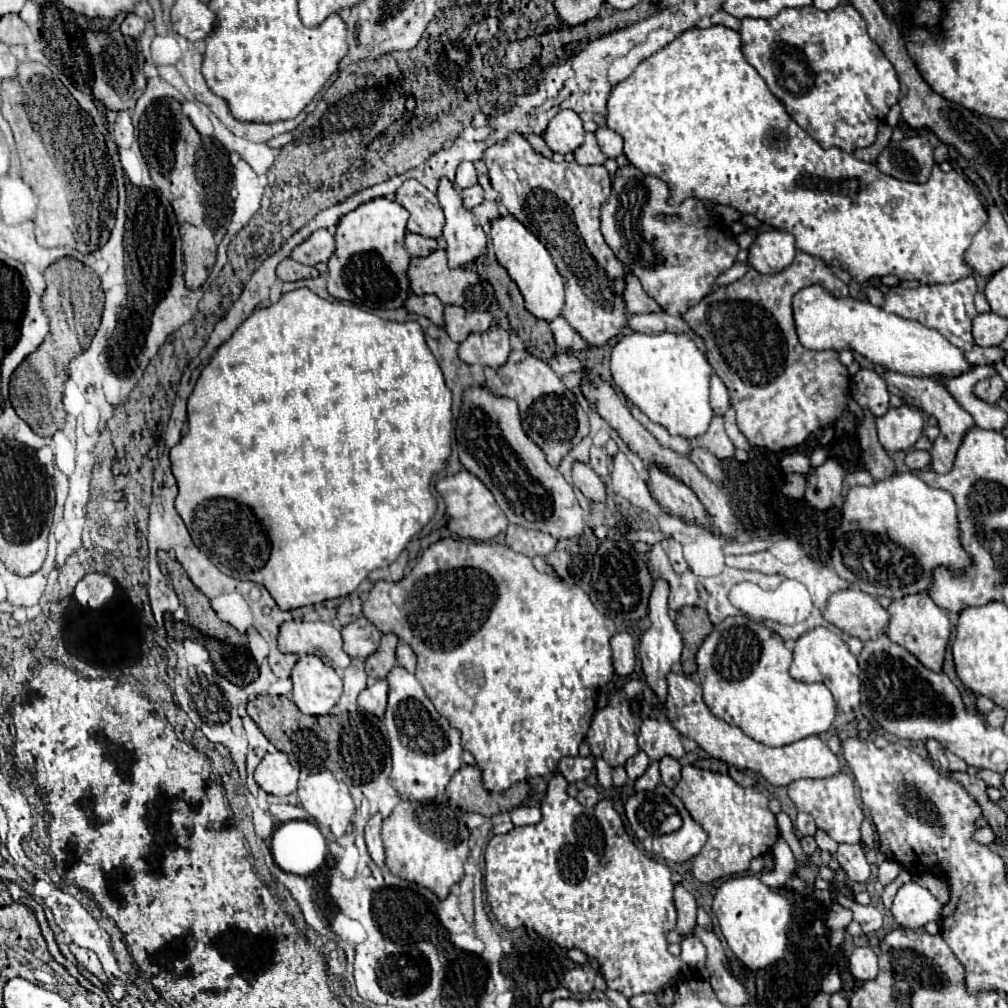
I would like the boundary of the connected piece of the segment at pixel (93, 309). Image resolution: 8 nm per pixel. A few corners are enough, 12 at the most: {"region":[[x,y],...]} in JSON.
{"region":[[70,257],[46,269],[51,332],[9,393],[35,434],[65,426],[69,362],[99,330],[95,270]]}

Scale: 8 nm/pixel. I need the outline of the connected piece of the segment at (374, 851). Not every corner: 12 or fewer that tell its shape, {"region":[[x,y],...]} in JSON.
{"region":[[381,816],[365,826],[365,844],[371,860],[385,864],[381,842]]}

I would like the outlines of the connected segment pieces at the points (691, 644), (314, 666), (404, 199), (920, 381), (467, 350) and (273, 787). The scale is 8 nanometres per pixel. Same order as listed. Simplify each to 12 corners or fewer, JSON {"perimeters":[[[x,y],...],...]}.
{"perimeters":[[[699,606],[675,614],[685,644],[681,666],[689,676],[697,670],[697,650],[713,632]],[[317,656],[291,672],[291,700],[303,714],[325,716],[343,680]],[[405,180],[395,200],[411,232],[439,238],[443,210],[435,192]],[[885,370],[889,394],[939,420],[931,470],[947,474],[975,424],[933,378]],[[491,326],[459,344],[469,366],[499,368],[507,362],[509,332]],[[283,752],[265,754],[255,782],[273,796],[297,790],[299,768]]]}

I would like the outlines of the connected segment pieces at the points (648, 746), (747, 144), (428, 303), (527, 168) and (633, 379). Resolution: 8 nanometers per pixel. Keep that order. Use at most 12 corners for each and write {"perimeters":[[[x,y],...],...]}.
{"perimeters":[[[665,718],[641,724],[639,748],[651,760],[685,754],[681,734]],[[731,28],[613,88],[669,204],[795,236],[855,282],[951,284],[987,212],[821,148]],[[411,294],[405,302],[409,312],[427,316],[445,328],[443,302],[435,296]],[[511,132],[493,190],[551,252],[563,316],[591,346],[623,330],[623,264],[599,230],[605,166]],[[629,332],[613,382],[691,440],[711,424],[711,364],[687,332]]]}

